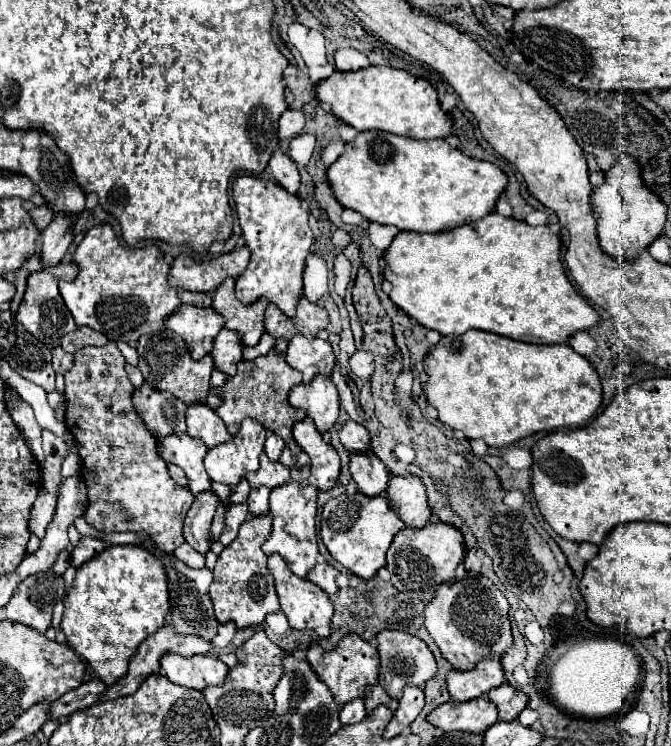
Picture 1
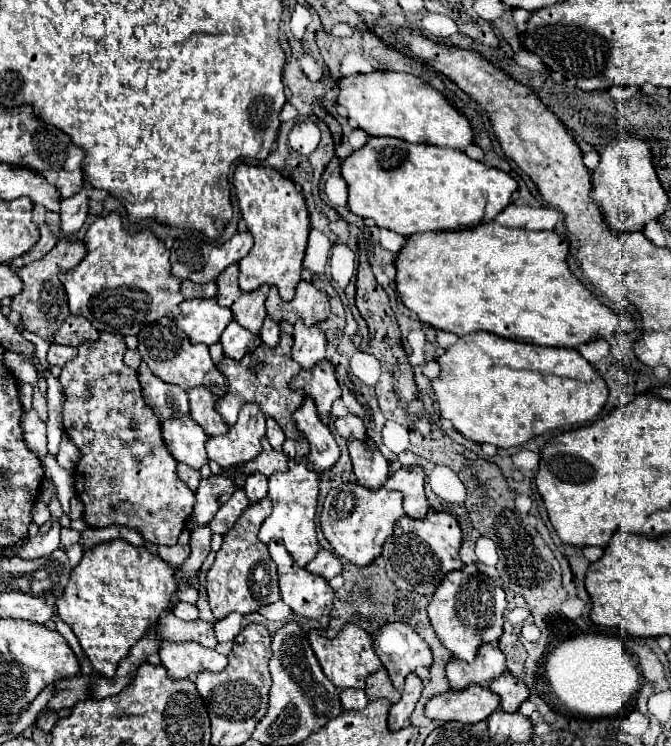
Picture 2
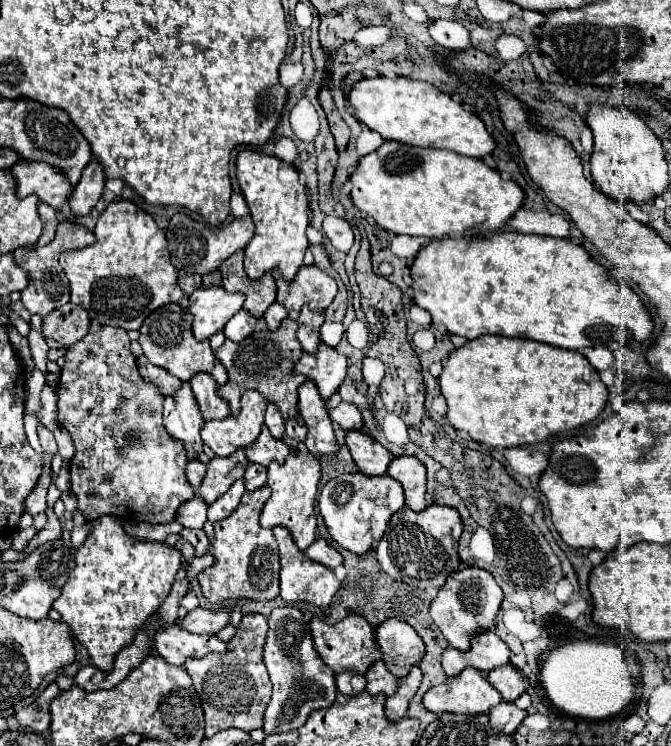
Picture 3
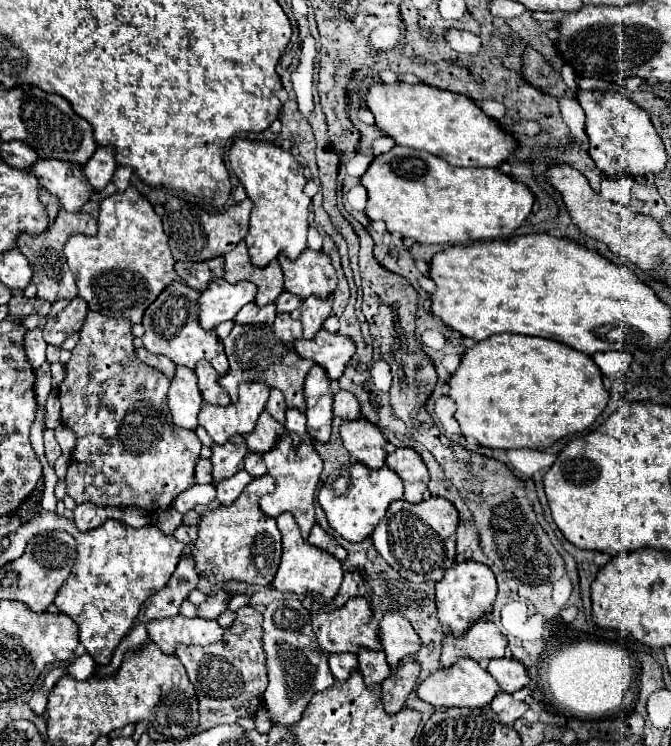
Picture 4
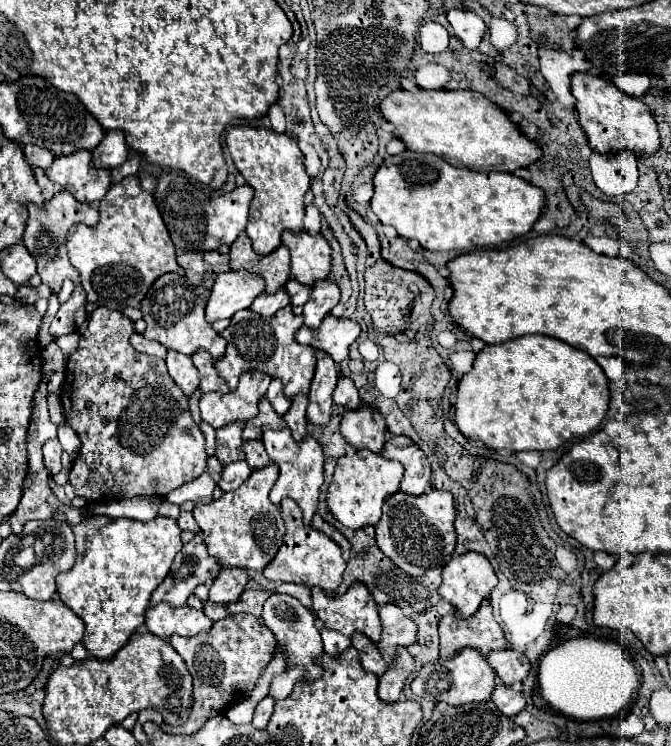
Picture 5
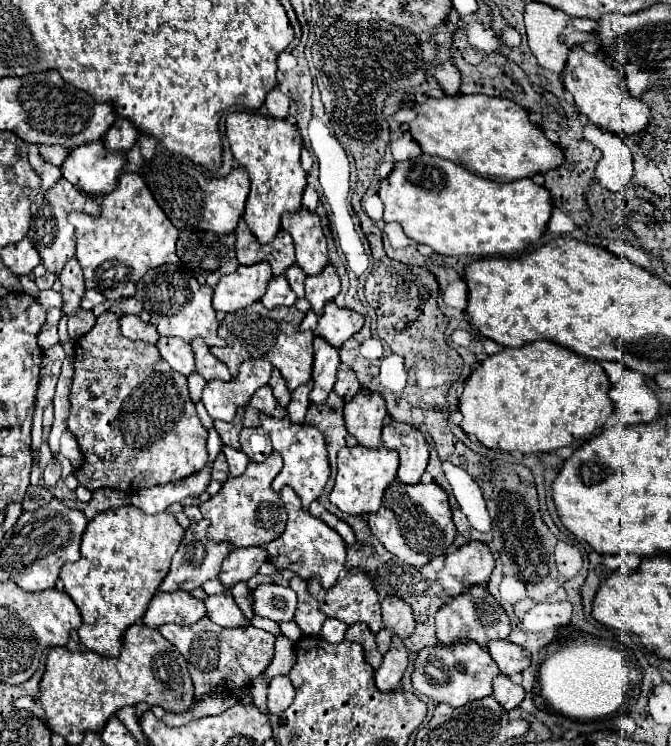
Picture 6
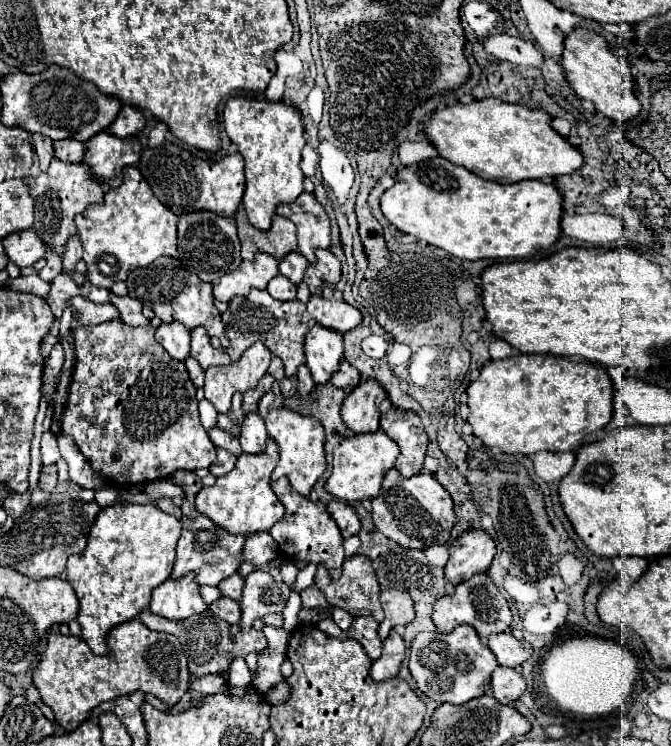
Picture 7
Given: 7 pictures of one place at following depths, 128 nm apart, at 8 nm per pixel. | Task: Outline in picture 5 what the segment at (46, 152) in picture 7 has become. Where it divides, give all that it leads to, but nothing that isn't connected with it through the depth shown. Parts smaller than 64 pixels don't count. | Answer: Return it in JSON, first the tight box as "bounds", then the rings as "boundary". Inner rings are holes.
{"bounds":[34,168,62,200],"boundary":[[[34,168],[34,176],[36,176],[38,186],[40,186],[40,190],[42,190],[42,196],[44,196],[46,200],[50,200],[52,194],[58,194],[58,192],[62,190],[60,184],[52,184],[52,180],[48,180],[48,174],[46,174],[42,168]]]}

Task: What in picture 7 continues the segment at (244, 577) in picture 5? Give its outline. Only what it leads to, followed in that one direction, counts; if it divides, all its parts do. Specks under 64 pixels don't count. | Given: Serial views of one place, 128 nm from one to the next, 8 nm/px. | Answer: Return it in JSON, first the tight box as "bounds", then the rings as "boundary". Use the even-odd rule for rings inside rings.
{"bounds":[244,532,276,566],"boundary":[[[258,532],[248,536],[244,546],[244,560],[250,560],[254,566],[262,566],[276,558],[276,542],[272,542],[270,532]]]}

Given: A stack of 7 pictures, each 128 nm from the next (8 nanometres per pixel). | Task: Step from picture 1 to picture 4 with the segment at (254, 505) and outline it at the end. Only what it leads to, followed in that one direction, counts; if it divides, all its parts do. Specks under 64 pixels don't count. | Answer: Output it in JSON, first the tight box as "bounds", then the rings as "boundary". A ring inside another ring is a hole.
{"bounds":[244,452,266,478],"boundary":[[[248,452],[246,458],[244,458],[244,470],[246,470],[250,476],[258,478],[258,476],[266,474],[266,464],[264,464],[262,456],[256,456],[256,452]]]}

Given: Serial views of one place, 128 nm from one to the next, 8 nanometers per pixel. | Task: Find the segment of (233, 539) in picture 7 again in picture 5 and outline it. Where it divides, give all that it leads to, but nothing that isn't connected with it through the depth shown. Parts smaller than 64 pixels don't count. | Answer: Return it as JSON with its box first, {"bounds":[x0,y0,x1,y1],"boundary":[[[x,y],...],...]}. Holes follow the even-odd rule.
{"bounds":[150,532,220,606],"boundary":[[[196,532],[196,536],[182,546],[176,554],[172,570],[164,578],[164,582],[154,590],[150,598],[150,606],[158,602],[168,602],[172,606],[184,606],[186,598],[196,590],[198,584],[212,582],[220,572],[220,564],[208,556],[204,548],[204,534]]]}

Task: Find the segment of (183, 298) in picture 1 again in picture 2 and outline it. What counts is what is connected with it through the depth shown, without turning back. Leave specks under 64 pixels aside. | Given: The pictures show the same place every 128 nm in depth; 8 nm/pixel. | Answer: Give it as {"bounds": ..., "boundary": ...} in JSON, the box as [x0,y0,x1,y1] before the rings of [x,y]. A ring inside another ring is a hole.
{"bounds":[182,280,218,300],"boundary":[[[182,280],[182,294],[190,300],[190,298],[210,298],[210,296],[216,296],[218,292],[218,286],[216,282],[212,284],[192,284],[192,282],[184,282]]]}

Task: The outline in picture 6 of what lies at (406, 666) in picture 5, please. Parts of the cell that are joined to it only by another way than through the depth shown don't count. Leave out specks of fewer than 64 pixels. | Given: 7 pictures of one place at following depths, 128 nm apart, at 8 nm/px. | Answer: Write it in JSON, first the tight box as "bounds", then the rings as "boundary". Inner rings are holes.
{"bounds":[376,636,408,692],"boundary":[[[396,636],[396,640],[392,640],[390,644],[390,650],[384,654],[380,668],[376,670],[378,690],[390,692],[390,690],[400,688],[400,680],[402,680],[406,666],[408,666],[408,650],[404,646],[404,640]]]}

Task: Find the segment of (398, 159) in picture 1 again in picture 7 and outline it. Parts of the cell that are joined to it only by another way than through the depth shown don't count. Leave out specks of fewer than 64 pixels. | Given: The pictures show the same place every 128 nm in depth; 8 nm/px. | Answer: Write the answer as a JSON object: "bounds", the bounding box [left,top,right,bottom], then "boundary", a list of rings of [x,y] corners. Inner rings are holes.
{"bounds":[382,158,562,260],"boundary":[[[432,158],[414,164],[396,174],[396,184],[382,194],[382,212],[404,234],[424,240],[430,246],[442,248],[462,260],[522,260],[534,258],[538,252],[548,250],[562,236],[562,194],[554,184],[540,180],[524,180],[516,184],[498,184],[484,180],[466,168],[450,164],[444,158]]]}

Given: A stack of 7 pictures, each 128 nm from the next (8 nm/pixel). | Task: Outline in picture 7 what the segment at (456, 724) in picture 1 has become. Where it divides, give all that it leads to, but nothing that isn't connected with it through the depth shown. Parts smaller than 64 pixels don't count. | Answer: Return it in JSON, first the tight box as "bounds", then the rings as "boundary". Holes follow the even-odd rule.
{"bounds":[410,626,498,704],"boundary":[[[458,626],[450,634],[420,632],[410,646],[410,672],[418,690],[428,698],[444,704],[464,704],[490,692],[490,674],[498,666],[492,650],[476,636],[472,626]]]}

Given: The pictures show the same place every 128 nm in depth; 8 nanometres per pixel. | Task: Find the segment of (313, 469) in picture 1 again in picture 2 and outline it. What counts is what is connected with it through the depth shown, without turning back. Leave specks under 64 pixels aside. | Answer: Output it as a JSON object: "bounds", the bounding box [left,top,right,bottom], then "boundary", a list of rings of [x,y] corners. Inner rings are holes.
{"bounds":[294,396,340,472],"boundary":[[[306,396],[304,404],[294,412],[294,422],[310,444],[308,460],[314,466],[314,470],[322,472],[326,468],[332,468],[332,464],[336,464],[340,456],[340,448],[334,442],[330,428],[320,420],[316,404],[312,404],[310,396]]]}

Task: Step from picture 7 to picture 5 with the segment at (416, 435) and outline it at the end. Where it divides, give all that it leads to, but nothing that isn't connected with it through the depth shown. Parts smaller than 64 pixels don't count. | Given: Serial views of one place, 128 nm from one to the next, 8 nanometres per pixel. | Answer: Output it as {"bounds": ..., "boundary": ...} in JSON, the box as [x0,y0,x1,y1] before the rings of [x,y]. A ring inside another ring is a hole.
{"bounds":[382,436,430,496],"boundary":[[[392,436],[384,444],[382,456],[404,464],[404,478],[400,482],[402,492],[418,496],[430,488],[430,460],[408,436]]]}

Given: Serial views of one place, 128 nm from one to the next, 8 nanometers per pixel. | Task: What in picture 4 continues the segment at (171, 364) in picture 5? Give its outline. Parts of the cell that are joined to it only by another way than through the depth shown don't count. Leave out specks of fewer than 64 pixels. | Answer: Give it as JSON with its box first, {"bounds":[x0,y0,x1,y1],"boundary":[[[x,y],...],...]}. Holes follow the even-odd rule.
{"bounds":[168,366,202,430],"boundary":[[[176,366],[176,376],[168,392],[168,408],[176,426],[194,430],[198,424],[198,412],[202,406],[202,396],[196,384],[196,372],[190,368]]]}

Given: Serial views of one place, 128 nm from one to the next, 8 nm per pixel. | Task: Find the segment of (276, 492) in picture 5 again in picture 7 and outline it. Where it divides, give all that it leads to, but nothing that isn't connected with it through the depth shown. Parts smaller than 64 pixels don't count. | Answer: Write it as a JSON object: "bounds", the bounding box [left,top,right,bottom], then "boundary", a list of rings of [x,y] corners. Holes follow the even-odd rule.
{"bounds":[258,392,326,496],"boundary":[[[266,392],[258,404],[258,412],[266,422],[268,434],[272,440],[278,442],[280,446],[280,460],[272,472],[272,480],[278,480],[280,476],[288,476],[292,488],[304,496],[308,496],[310,488],[314,482],[322,476],[326,468],[326,458],[324,458],[324,428],[322,424],[312,418],[312,416],[302,416],[286,406],[274,408],[274,394]]]}

